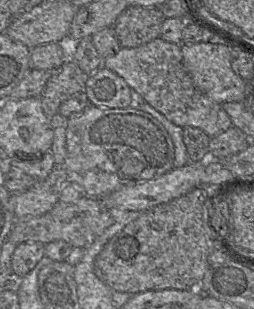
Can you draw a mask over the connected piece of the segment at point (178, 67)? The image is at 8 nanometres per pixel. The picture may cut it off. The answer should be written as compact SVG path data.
M158 37L135 48L123 48L113 56L103 59L105 67L120 77L147 103L180 127L197 127L209 137L214 137L232 126L222 104L203 94L193 83L184 68L181 46Z

